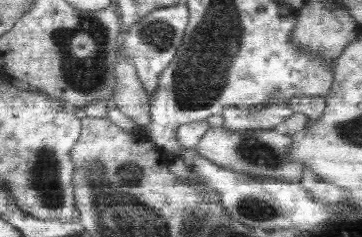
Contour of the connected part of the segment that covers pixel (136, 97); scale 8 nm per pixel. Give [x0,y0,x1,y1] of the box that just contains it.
[108,58,152,127]

